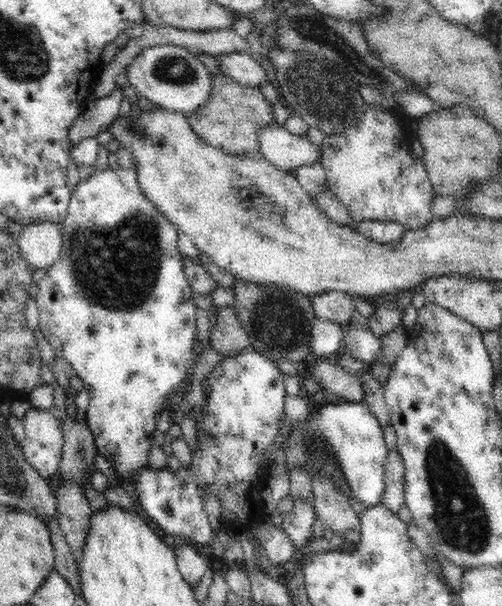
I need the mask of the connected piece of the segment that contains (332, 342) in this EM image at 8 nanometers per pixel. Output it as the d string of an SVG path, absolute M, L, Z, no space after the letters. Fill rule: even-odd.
M317 318L311 330L311 359L335 356L343 342L343 327L344 324Z

